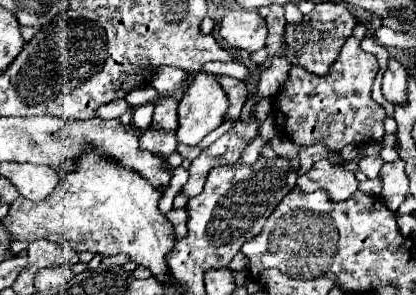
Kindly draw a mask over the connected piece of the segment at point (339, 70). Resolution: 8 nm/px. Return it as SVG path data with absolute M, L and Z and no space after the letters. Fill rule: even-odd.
M367 24L355 26L327 76L313 76L299 66L289 70L287 82L273 98L273 108L285 116L285 134L289 140L299 146L323 142L331 150L341 152L345 144L379 142L385 136L385 108L371 98L371 86L379 72L379 64L373 54L361 48L361 40L367 36Z

